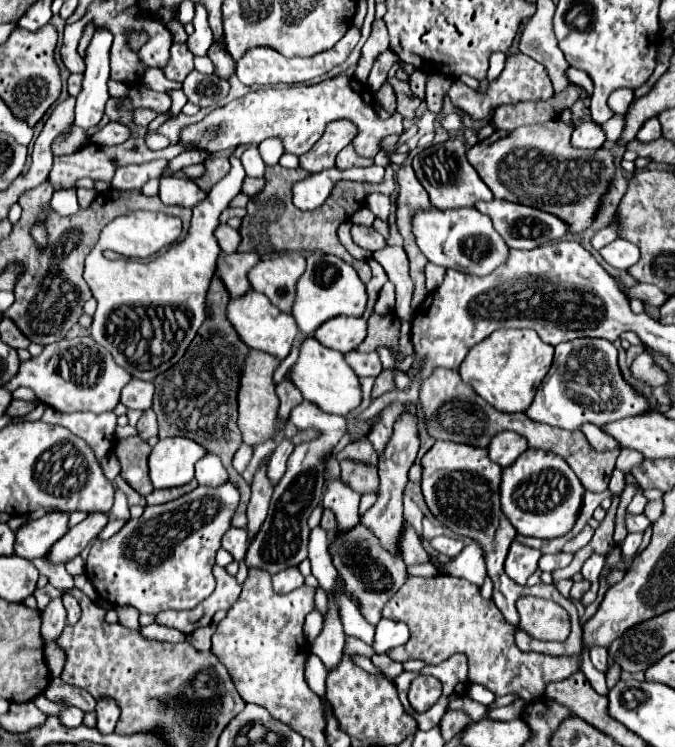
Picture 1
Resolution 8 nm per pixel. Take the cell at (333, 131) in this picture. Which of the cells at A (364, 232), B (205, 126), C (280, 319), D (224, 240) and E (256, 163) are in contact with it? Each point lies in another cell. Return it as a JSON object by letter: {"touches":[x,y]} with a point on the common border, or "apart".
{"A":"apart","B":{"touches":[325,128]},"C":"apart","D":"apart","E":"apart"}

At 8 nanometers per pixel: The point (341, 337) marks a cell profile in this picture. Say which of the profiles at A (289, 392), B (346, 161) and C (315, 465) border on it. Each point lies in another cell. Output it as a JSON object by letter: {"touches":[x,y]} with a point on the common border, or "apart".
{"A":"apart","B":"apart","C":"apart"}

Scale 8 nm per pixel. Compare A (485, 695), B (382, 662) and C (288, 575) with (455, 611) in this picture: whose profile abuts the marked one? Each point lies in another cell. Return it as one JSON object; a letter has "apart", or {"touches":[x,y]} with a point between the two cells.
{"A":{"touches":[485,687]},"B":{"touches":[393,659]},"C":"apart"}

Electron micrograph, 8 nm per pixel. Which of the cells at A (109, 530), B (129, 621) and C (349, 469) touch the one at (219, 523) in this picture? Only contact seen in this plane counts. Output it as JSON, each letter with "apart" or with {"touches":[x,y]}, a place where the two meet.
{"A":{"touches":[113,534]},"B":{"touches":[129,605]},"C":"apart"}

